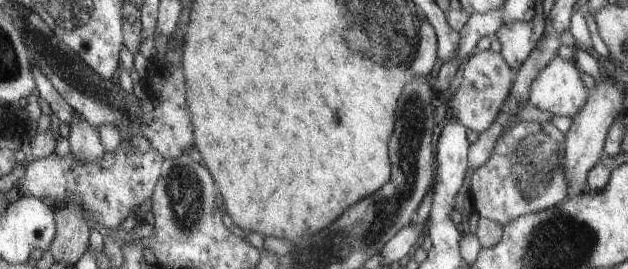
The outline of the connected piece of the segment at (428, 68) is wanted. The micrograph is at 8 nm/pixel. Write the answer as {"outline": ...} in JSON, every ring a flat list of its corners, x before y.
{"outline":[[424,19,420,24,419,53,416,56,415,64,410,67,409,78,417,75,435,74,438,67,438,34]]}

